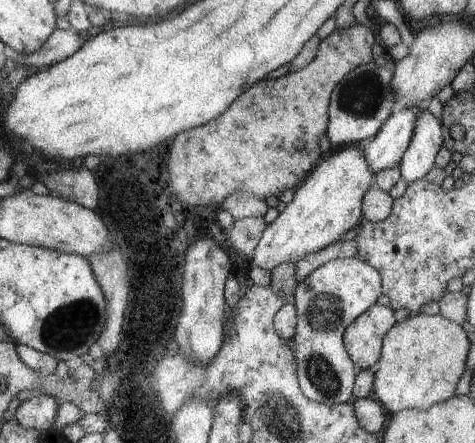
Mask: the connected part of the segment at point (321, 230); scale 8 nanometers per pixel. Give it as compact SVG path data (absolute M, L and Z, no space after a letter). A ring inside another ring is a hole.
M356 145L330 150L301 182L284 211L268 224L254 249L253 265L272 272L279 264L297 264L302 257L342 241L348 230L362 222L363 196L372 186L374 174Z

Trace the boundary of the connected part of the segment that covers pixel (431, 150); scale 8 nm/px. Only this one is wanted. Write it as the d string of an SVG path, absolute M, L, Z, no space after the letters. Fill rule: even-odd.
M428 110L420 111L417 114L413 137L398 164L401 177L407 183L424 179L424 176L435 167L434 158L442 148L443 140L441 120Z

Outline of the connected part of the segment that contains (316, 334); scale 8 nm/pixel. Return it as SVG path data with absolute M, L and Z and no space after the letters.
M344 257L319 266L297 284L291 297L297 310L296 334L293 336L294 342L296 342L296 351L293 352L293 355L296 359L299 385L306 398L328 406L350 403L355 399L353 388L358 371L350 355L346 352L343 332L358 316L376 304L376 300L383 293L381 280L380 273L373 266L356 257Z

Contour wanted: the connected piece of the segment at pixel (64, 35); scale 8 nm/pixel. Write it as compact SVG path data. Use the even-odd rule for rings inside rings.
M57 28L48 37L44 46L36 52L22 56L14 55L14 57L24 66L37 66L41 69L44 66L49 67L66 60L66 58L78 52L82 44L84 44L84 40L71 28L67 30Z

